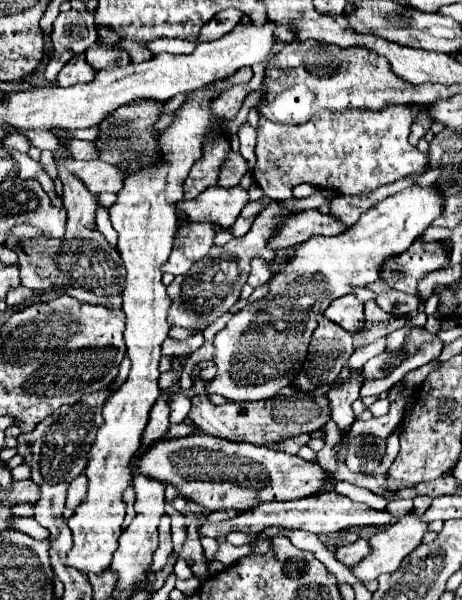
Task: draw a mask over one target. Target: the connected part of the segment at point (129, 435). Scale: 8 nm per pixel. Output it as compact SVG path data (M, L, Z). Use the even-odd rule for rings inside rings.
M200 89L188 97L188 101L180 107L176 121L162 133L162 163L158 167L144 167L136 173L130 173L124 179L118 201L110 207L110 221L118 231L118 249L128 271L126 289L122 293L122 311L126 313L124 341L132 369L122 387L112 397L108 397L104 405L104 425L98 429L96 441L88 455L90 463L84 471L88 477L88 495L76 513L68 519L74 545L66 555L66 565L78 569L82 575L104 573L110 567L112 553L118 549L118 535L122 533L126 515L122 491L132 483L132 471L128 463L140 449L140 439L148 423L150 409L162 393L158 387L158 367L162 359L162 341L170 331L166 323L170 297L162 283L162 263L166 263L172 251L178 225L174 203L182 199L182 183L196 159L202 157L202 141L206 139L206 133L220 125L218 117L214 117L208 109L208 103L216 95L218 93L214 91Z

